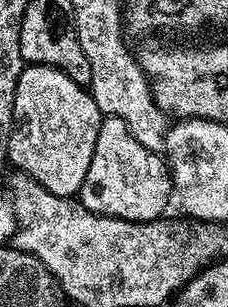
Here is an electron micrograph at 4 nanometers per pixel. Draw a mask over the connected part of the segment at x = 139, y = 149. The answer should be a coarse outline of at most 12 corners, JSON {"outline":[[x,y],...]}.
{"outline":[[104,116],[79,202],[150,223],[166,214],[166,160]]}

